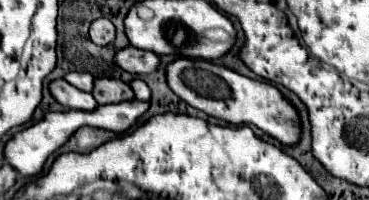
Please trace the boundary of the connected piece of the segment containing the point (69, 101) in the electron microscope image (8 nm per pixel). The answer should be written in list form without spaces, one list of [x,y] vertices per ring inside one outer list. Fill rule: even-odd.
[[[54,79],[48,89],[50,89],[50,95],[60,105],[64,105],[68,109],[92,109],[92,107],[96,107],[92,93],[84,93],[84,91],[72,87],[70,83],[66,83],[64,79]]]

